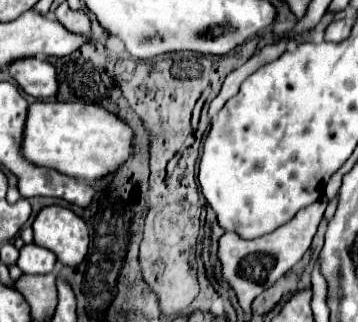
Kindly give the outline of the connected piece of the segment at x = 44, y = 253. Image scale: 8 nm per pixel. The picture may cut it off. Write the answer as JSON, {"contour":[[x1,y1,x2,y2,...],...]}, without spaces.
{"contour":[[24,244,20,248,16,264,24,274,48,274,54,270,56,256,50,250,40,248,36,244]]}

